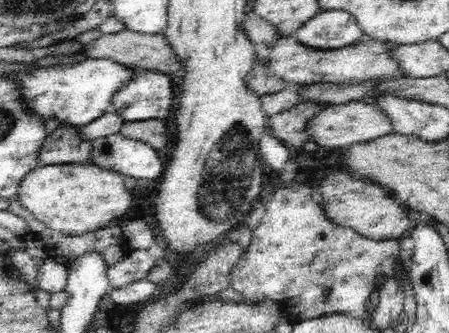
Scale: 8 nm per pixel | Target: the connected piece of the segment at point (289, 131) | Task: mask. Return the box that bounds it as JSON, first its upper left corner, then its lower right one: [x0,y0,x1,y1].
[266,102,325,148]

